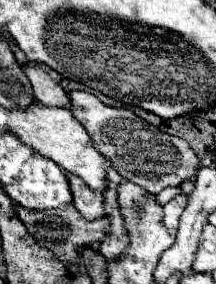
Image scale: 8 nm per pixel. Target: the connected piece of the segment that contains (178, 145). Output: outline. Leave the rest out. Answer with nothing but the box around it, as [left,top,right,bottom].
[68,91,200,195]

